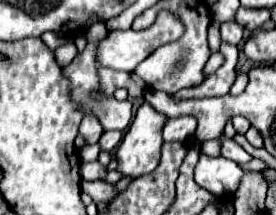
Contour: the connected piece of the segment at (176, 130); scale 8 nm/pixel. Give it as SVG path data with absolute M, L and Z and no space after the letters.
M170 118L164 126L164 140L166 142L186 142L194 136L196 122L194 118Z

